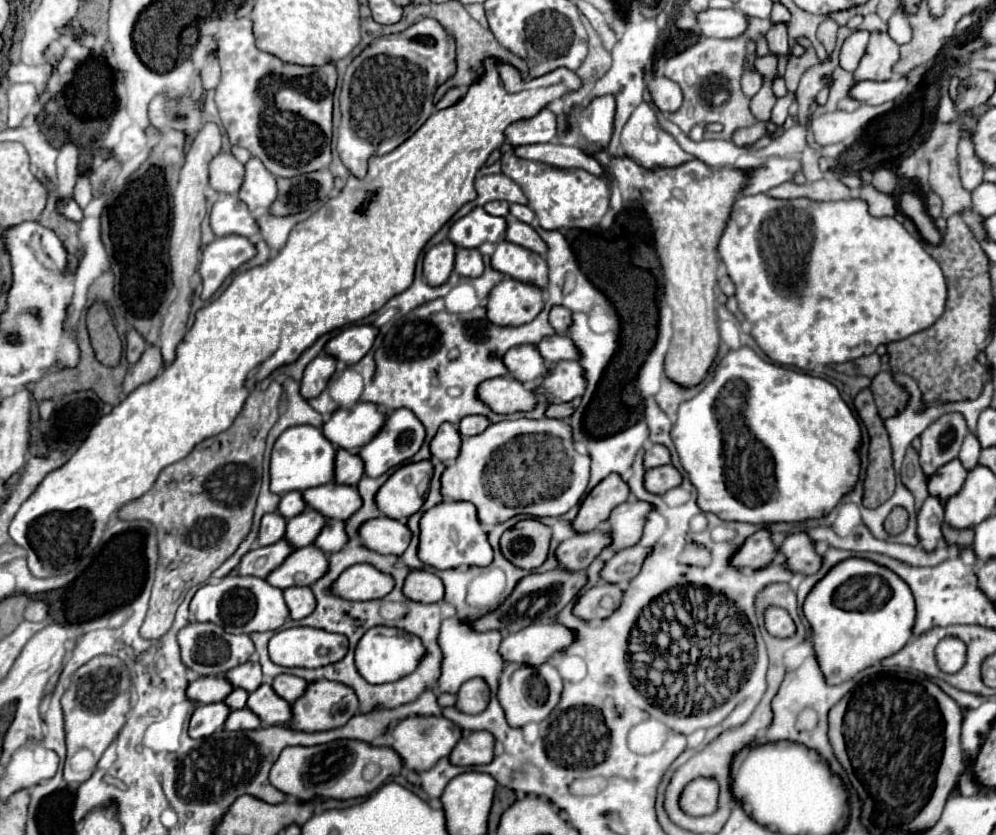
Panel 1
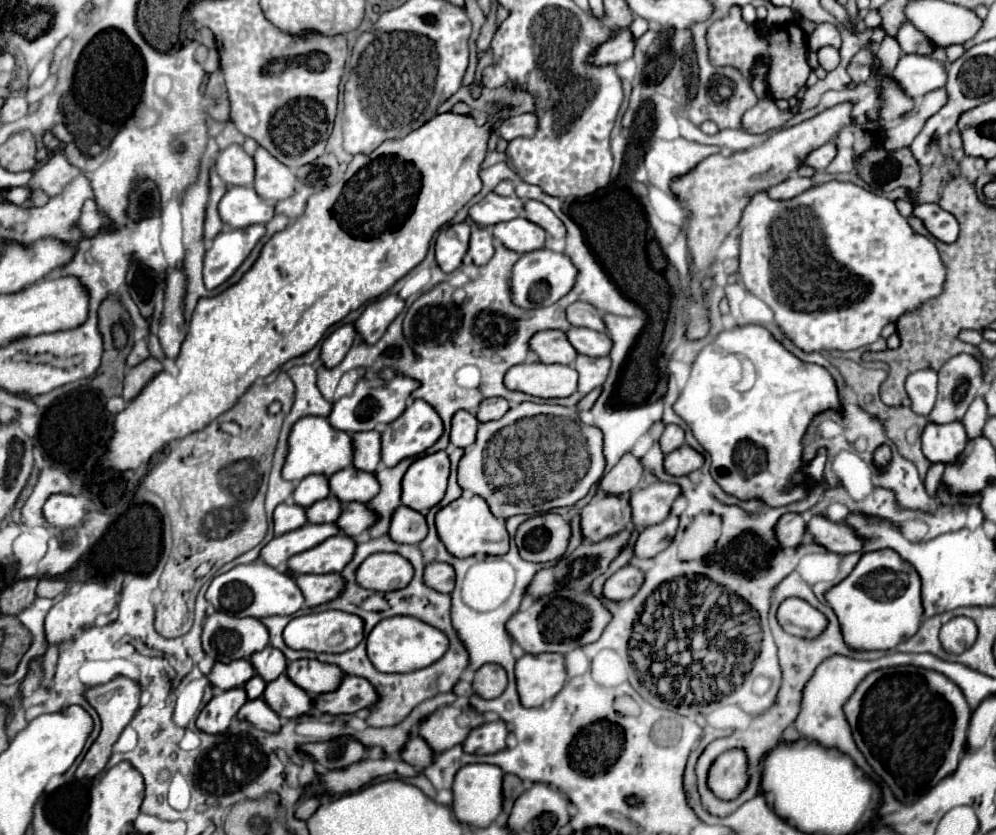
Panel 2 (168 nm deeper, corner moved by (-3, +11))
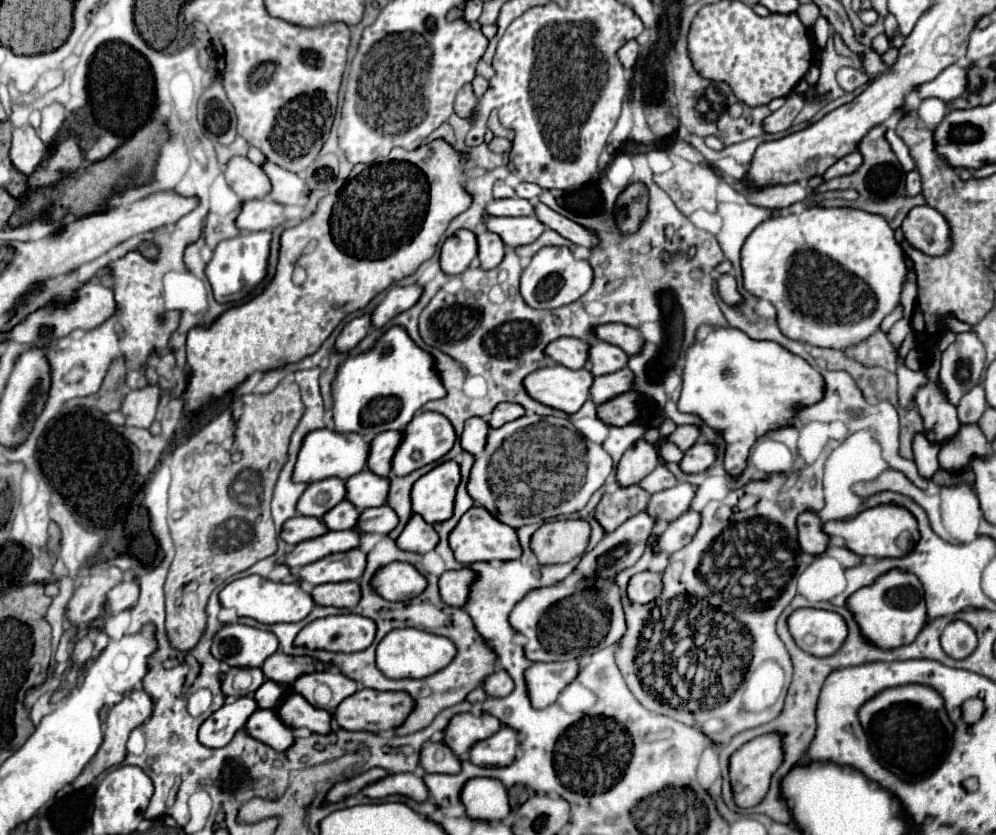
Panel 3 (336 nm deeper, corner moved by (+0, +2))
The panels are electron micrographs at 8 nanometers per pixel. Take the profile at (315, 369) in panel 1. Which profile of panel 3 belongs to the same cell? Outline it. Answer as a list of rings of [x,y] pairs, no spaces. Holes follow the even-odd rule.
[[[365,313],[365,315],[361,315],[361,317],[355,317],[353,321],[349,321],[345,327],[343,327],[343,331],[341,331],[341,335],[337,337],[337,349],[339,351],[349,351],[349,349],[353,349],[367,333],[369,333],[369,329],[371,329],[371,313]]]

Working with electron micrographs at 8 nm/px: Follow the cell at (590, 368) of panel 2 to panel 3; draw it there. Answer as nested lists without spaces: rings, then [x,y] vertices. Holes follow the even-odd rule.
[[[621,369],[619,373],[609,373],[603,377],[595,377],[595,385],[591,387],[591,397],[597,405],[611,401],[613,397],[627,393],[633,389],[633,381],[635,375],[631,373],[631,369]]]

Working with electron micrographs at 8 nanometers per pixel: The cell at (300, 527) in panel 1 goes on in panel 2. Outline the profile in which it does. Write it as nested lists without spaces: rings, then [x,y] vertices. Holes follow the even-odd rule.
[[[330,494],[328,498],[324,500],[318,500],[314,502],[312,506],[306,508],[306,518],[310,524],[326,524],[326,522],[336,522],[336,518],[340,516],[340,510],[342,510],[342,504],[340,500]]]

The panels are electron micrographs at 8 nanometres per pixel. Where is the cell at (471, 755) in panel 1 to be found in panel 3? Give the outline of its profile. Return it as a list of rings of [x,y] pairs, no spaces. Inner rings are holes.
[[[501,727],[499,733],[491,735],[487,741],[479,741],[477,745],[473,745],[469,761],[475,765],[507,767],[515,759],[517,745],[519,745],[517,731],[511,727]]]

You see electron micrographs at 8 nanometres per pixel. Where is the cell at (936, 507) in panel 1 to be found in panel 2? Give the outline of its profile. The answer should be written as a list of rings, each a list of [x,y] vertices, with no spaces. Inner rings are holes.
[[[932,464],[930,470],[928,470],[928,474],[926,474],[926,480],[924,480],[926,492],[930,496],[938,494],[938,488],[942,484],[942,476],[944,476],[944,464]]]

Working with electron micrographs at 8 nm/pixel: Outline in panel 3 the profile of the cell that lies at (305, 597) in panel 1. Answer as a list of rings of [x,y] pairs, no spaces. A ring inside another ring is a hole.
[[[343,581],[343,583],[327,583],[317,585],[311,591],[317,605],[333,605],[353,609],[361,601],[361,585],[359,581]]]

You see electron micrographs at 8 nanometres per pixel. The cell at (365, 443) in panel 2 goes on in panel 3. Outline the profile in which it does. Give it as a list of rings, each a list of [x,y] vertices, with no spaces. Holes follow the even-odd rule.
[[[383,431],[371,441],[371,461],[367,461],[367,465],[373,473],[379,473],[383,477],[391,473],[391,461],[403,437],[403,431]]]

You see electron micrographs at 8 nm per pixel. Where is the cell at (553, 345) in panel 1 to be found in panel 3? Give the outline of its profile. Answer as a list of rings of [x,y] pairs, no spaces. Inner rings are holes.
[[[599,341],[599,343],[591,345],[591,373],[595,377],[615,373],[615,371],[627,367],[627,361],[629,361],[629,355],[611,343]]]

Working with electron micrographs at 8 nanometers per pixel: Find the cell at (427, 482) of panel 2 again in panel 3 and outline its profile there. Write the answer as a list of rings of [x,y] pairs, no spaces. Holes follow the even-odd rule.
[[[445,461],[433,467],[413,485],[413,513],[419,513],[427,523],[443,523],[451,519],[459,481],[461,469],[457,461]]]

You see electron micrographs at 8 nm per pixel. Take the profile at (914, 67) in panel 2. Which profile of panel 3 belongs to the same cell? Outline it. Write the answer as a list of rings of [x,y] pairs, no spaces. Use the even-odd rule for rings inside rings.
[[[971,65],[967,67],[947,67],[943,73],[939,73],[939,77],[935,77],[935,81],[929,81],[927,85],[923,85],[923,89],[919,89],[919,97],[927,99],[927,97],[937,97],[945,103],[961,97],[967,91],[967,71]]]

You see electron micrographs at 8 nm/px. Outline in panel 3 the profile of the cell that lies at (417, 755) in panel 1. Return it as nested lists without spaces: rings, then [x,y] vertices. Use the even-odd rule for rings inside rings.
[[[461,713],[451,719],[451,725],[445,733],[445,743],[453,749],[453,753],[461,759],[467,757],[469,749],[493,733],[497,733],[501,727],[501,721],[497,717],[491,717],[489,713],[473,715],[473,713]]]

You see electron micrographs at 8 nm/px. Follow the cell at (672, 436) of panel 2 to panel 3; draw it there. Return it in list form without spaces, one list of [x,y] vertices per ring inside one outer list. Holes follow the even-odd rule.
[[[681,425],[667,439],[671,443],[675,443],[681,451],[687,451],[689,447],[695,445],[695,441],[699,439],[699,435],[701,435],[701,429],[697,425]]]

